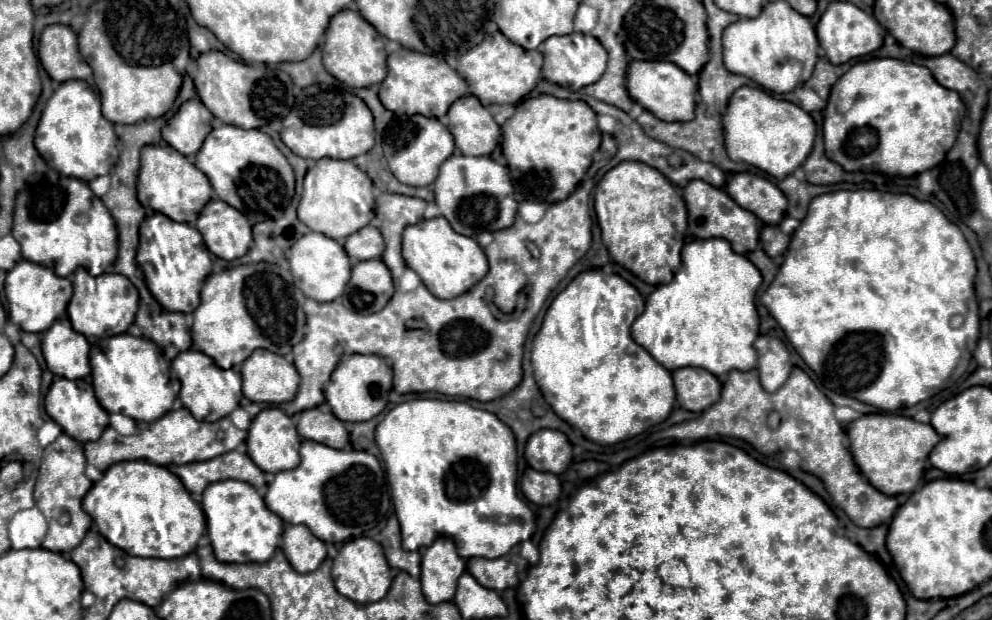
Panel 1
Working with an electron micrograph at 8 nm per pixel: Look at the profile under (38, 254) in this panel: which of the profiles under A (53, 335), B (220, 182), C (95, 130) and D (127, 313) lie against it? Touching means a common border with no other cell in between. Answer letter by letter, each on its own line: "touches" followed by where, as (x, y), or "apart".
A: apart
B: apart
C: touches (72, 177)
D: touches (88, 272)

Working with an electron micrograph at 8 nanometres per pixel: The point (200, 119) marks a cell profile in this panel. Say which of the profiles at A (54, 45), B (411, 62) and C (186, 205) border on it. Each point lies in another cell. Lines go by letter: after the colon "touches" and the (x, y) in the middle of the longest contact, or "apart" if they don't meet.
A: apart
B: apart
C: touches (179, 151)

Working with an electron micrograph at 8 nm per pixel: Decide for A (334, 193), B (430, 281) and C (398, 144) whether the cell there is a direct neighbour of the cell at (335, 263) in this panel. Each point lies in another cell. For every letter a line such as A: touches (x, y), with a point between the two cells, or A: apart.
A: touches (328, 236)
B: apart
C: apart

